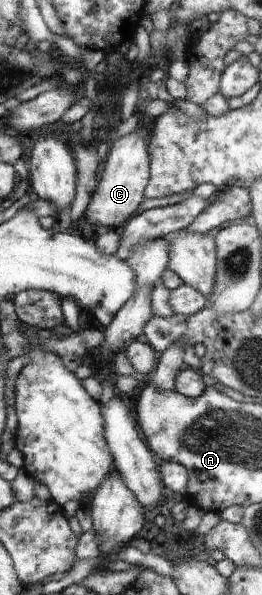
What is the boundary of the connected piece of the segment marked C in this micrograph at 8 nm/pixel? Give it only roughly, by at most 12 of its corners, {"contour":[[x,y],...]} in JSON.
{"contour":[[144,126],[107,149],[84,223],[122,230],[150,177]]}

